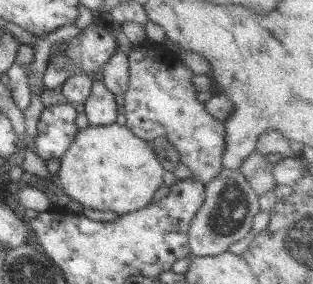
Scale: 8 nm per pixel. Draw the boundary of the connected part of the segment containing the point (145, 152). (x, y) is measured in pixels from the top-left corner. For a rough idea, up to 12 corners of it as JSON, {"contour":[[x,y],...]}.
{"contour":[[126,125],[80,129],[64,192],[118,215],[149,204],[163,166]]}

